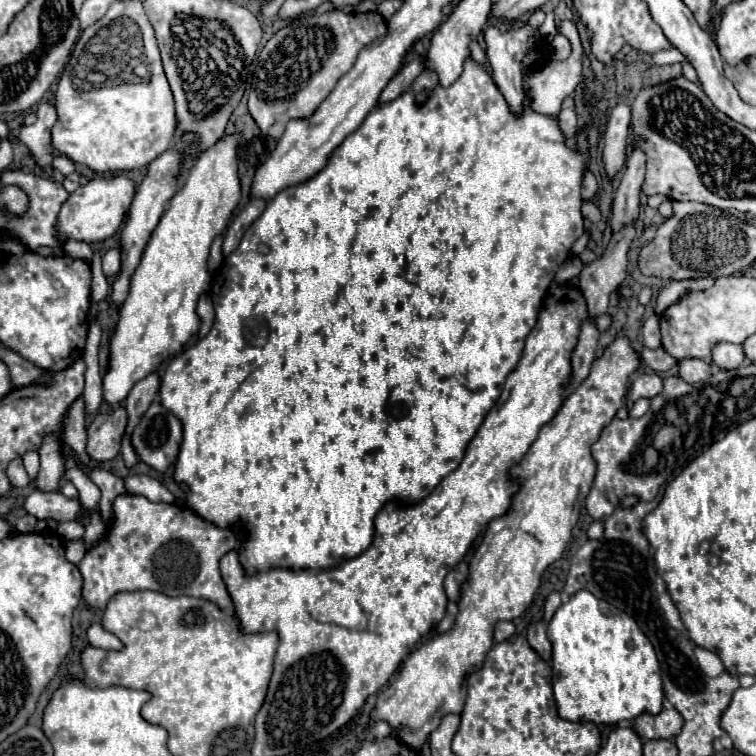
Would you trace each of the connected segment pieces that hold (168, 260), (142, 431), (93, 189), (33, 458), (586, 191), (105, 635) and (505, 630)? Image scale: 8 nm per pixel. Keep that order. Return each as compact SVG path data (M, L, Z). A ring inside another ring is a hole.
M239 135L223 137L197 159L185 185L169 201L169 209L161 217L145 247L111 339L109 371L103 377L103 399L109 405L125 401L137 381L145 379L149 373L157 371L163 361L183 351L183 347L199 331L201 319L197 315L197 301L209 285L209 247L213 239L225 231L233 209L241 199L235 153L237 143Z
M153 401L131 433L137 457L155 471L167 471L175 463L181 443L181 423L159 401Z
M123 175L111 177L111 179L105 179L105 177L91 179L87 185L71 193L67 203L63 203L57 219L57 239L59 241L75 239L85 243L105 241L121 227L133 197L135 197L135 183Z
M27 451L23 455L23 463L25 463L25 471L29 473L29 477L35 479L37 471L39 471L39 453L37 451Z
M587 171L587 173L585 173L585 179L583 179L581 197L583 197L583 201L593 201L595 193L597 193L597 181L595 181L593 173L591 173L591 171Z
M95 623L95 625L89 627L87 637L89 637L89 643L93 647L105 649L105 651L121 651L123 649L123 643L119 639L115 639L109 631L105 631L99 623Z
M499 621L499 623L495 625L495 635L493 635L493 639L495 639L495 643L501 643L501 641L507 641L513 633L515 633L515 625L513 625L511 621Z

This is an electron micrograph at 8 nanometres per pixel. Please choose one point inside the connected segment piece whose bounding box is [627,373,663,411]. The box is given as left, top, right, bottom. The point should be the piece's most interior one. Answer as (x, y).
(647, 385)

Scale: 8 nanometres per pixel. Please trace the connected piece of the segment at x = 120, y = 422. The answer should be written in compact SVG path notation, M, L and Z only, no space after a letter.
M115 407L113 413L97 413L87 425L87 455L93 463L111 461L119 449L127 427L125 407Z

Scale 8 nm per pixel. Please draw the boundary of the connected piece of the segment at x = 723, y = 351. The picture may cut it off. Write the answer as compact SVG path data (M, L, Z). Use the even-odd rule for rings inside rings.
M717 343L713 347L713 361L719 365L719 369L735 369L745 363L743 347L735 343Z

